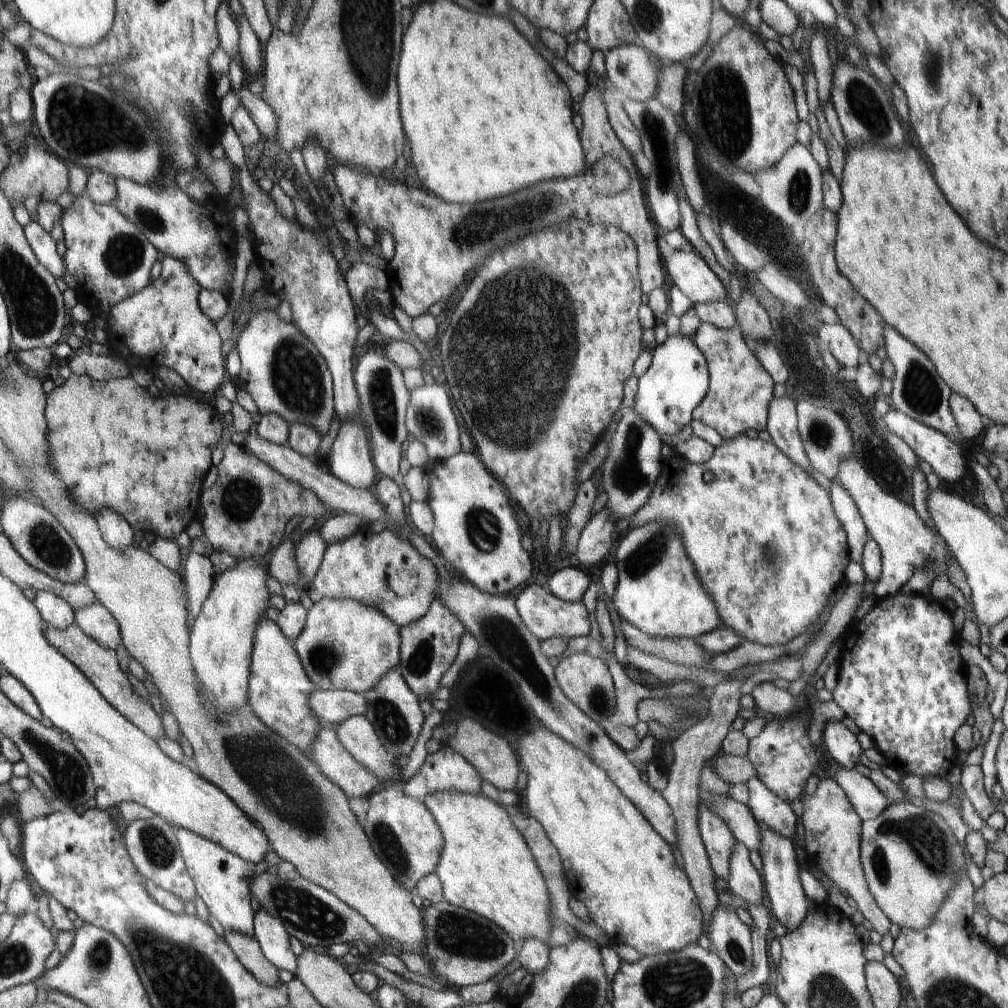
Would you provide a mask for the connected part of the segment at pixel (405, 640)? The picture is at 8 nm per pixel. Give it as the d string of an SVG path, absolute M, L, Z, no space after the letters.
M434 599L427 613L406 626L400 627L400 664L398 669L412 692L420 701L432 701L432 694L458 656L460 638L466 632L464 624L440 602Z

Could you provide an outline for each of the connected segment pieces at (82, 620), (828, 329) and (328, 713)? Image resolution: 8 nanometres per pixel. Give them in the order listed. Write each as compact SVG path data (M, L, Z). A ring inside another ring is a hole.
M92 602L90 606L82 606L80 610L75 610L74 616L75 624L84 634L102 646L116 650L123 644L118 623L102 603Z
M840 324L823 325L818 330L819 337L828 342L829 350L836 358L838 364L844 368L856 368L863 358L862 350L857 340Z
M316 689L308 696L308 706L322 725L340 724L351 716L366 716L368 712L363 694L340 689Z

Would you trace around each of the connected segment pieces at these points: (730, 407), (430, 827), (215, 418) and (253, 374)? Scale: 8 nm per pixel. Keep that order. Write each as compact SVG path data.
M702 322L691 340L704 354L710 378L708 392L692 412L692 418L716 430L724 441L741 434L766 431L768 402L774 398L775 382L747 346L740 328L724 330Z
M391 783L386 790L370 795L369 810L363 830L374 854L408 892L416 888L421 878L436 870L444 846L440 826L436 824L436 818L430 814L428 806L408 796L402 786Z
M72 373L63 385L56 387L48 394L45 402L45 416L48 424L48 442L50 442L52 462L56 466L56 472L60 474L64 484L72 490L72 496L84 506L84 510L88 510L90 514L94 515L94 512L98 512L98 510L112 508L126 518L134 530L142 530L149 537L158 536L173 541L182 530L185 530L195 519L198 519L196 517L198 504L190 500L190 490L192 490L194 481L204 480L211 469L213 465L211 462L212 450L219 444L225 426L222 415L215 407L189 395L176 393L160 395L159 397L150 396L146 392L146 388L140 388L131 376L98 382L86 374L78 376Z
M275 310L254 311L239 335L236 350L241 360L241 369L238 378L238 388L244 388L260 414L278 414L289 425L303 422L312 426L321 437L327 434L330 422L334 417L333 378L326 364L325 358L320 356L316 346L294 326L294 322L282 320Z

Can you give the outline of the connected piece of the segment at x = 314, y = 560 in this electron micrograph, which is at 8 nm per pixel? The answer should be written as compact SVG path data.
M316 529L306 532L295 545L296 564L302 568L304 578L311 582L324 558L328 545Z

